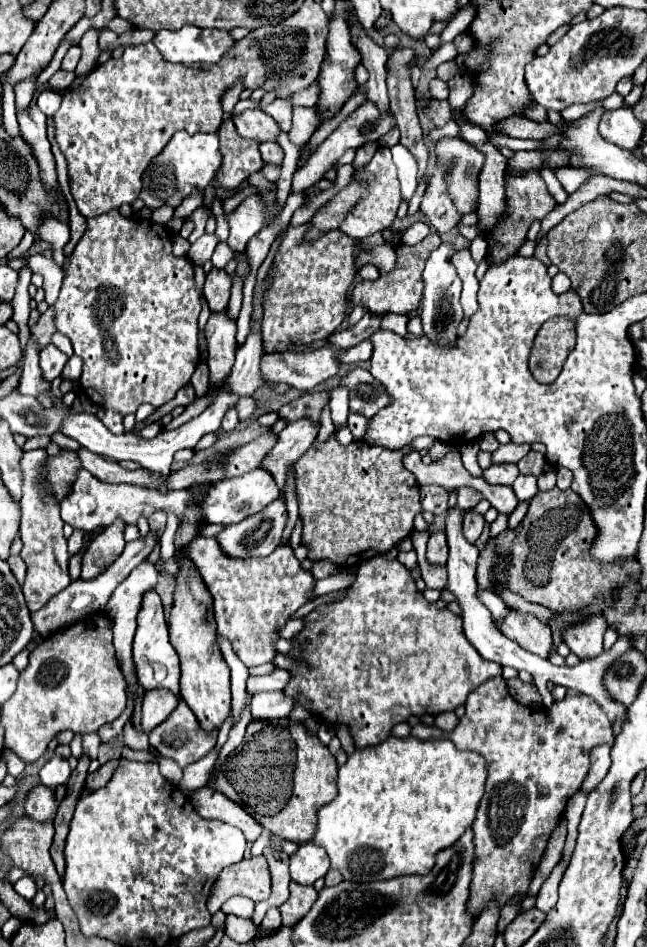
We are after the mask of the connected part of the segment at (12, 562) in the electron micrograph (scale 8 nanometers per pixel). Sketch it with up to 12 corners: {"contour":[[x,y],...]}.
{"contour":[[9,556],[7,562],[17,582],[25,580],[27,564],[21,556]]}

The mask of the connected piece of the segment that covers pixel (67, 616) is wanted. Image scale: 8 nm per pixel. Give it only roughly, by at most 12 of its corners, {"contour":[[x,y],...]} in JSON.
{"contour":[[155,532],[127,542],[97,578],[71,582],[31,614],[47,638],[103,610],[113,590],[159,544]]}

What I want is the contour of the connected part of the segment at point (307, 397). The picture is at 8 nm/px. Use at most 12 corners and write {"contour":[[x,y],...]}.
{"contour":[[307,392],[285,404],[279,416],[287,422],[303,416],[319,422],[329,392]]}

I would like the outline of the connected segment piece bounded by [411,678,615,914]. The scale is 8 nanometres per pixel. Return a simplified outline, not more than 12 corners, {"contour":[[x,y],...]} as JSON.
{"contour":[[481,684],[449,738],[487,762],[469,912],[527,892],[589,750],[589,696],[523,708]]}

